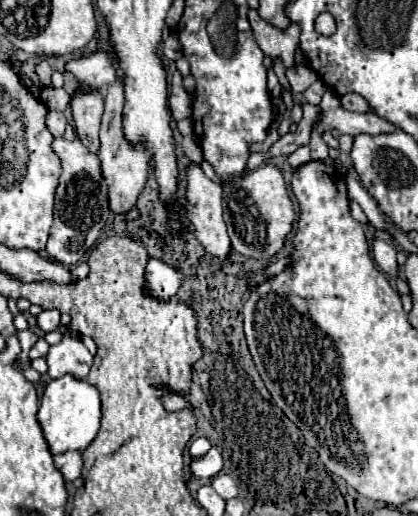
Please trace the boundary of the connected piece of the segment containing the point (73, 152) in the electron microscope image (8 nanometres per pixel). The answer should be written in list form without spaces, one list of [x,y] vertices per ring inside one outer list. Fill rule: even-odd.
[[[54,139],[52,143],[56,155],[62,159],[62,175],[60,185],[56,189],[56,203],[54,203],[54,225],[46,243],[46,253],[50,259],[62,265],[74,265],[80,257],[94,245],[104,227],[110,209],[108,209],[108,187],[100,171],[100,159],[92,155],[82,141],[66,141]]]

